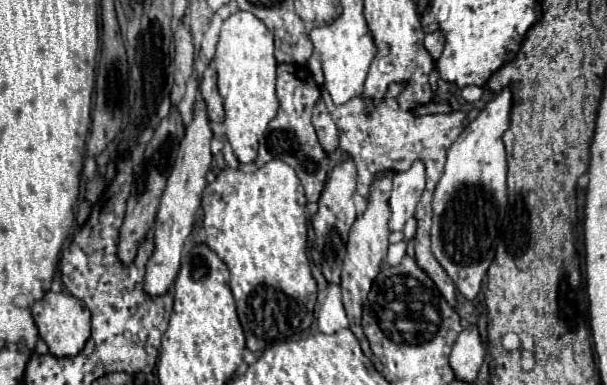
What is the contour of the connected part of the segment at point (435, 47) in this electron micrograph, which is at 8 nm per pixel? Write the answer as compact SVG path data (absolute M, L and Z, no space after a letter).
M439 31L425 35L425 49L427 49L429 55L433 57L433 61L439 59L439 55L441 55L441 51L443 51L443 43L445 43L445 37L443 37Z

